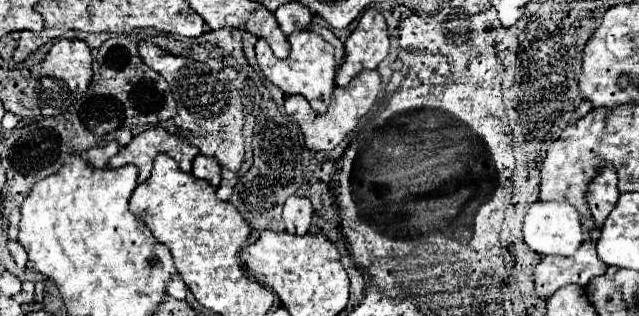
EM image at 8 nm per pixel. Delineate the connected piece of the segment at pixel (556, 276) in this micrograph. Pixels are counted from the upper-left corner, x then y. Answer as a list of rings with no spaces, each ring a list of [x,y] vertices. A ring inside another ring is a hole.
[[[584,241],[582,247],[570,257],[544,257],[534,271],[536,293],[548,299],[564,285],[586,285],[592,277],[606,273],[606,265],[598,259],[594,241]]]

